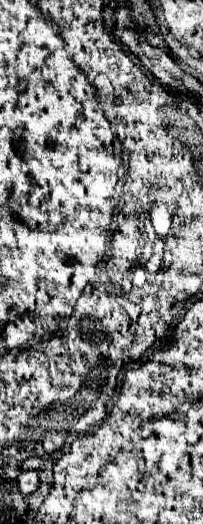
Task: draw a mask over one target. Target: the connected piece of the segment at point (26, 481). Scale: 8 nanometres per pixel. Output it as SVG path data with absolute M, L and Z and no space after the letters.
M22 471L16 481L18 481L18 491L20 491L22 495L34 493L34 491L38 489L38 485L40 485L40 481L38 481L38 471Z

